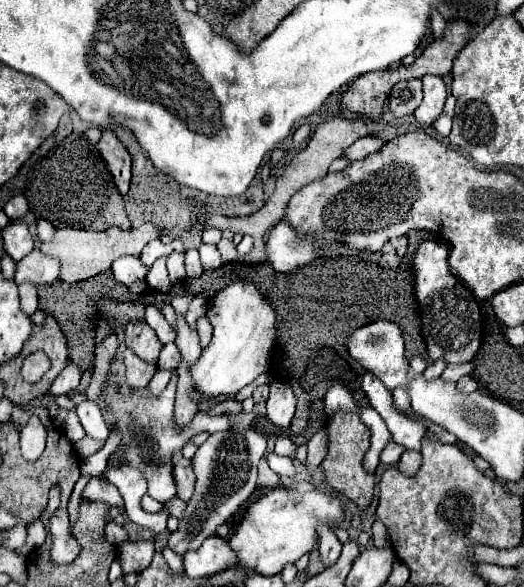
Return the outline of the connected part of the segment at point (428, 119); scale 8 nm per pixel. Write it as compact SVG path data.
M426 75L422 81L424 81L424 99L420 107L414 111L414 117L422 125L432 125L442 113L446 101L446 85L442 77L434 77L434 75Z

